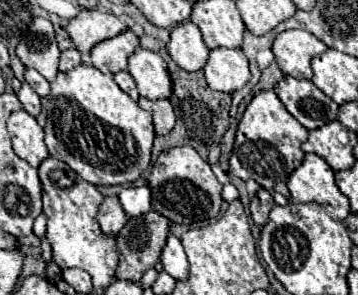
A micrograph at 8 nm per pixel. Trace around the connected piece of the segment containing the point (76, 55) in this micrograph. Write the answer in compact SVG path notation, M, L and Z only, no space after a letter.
M67 49L61 53L61 61L59 61L59 71L69 71L73 67L81 65L81 53L77 49Z

